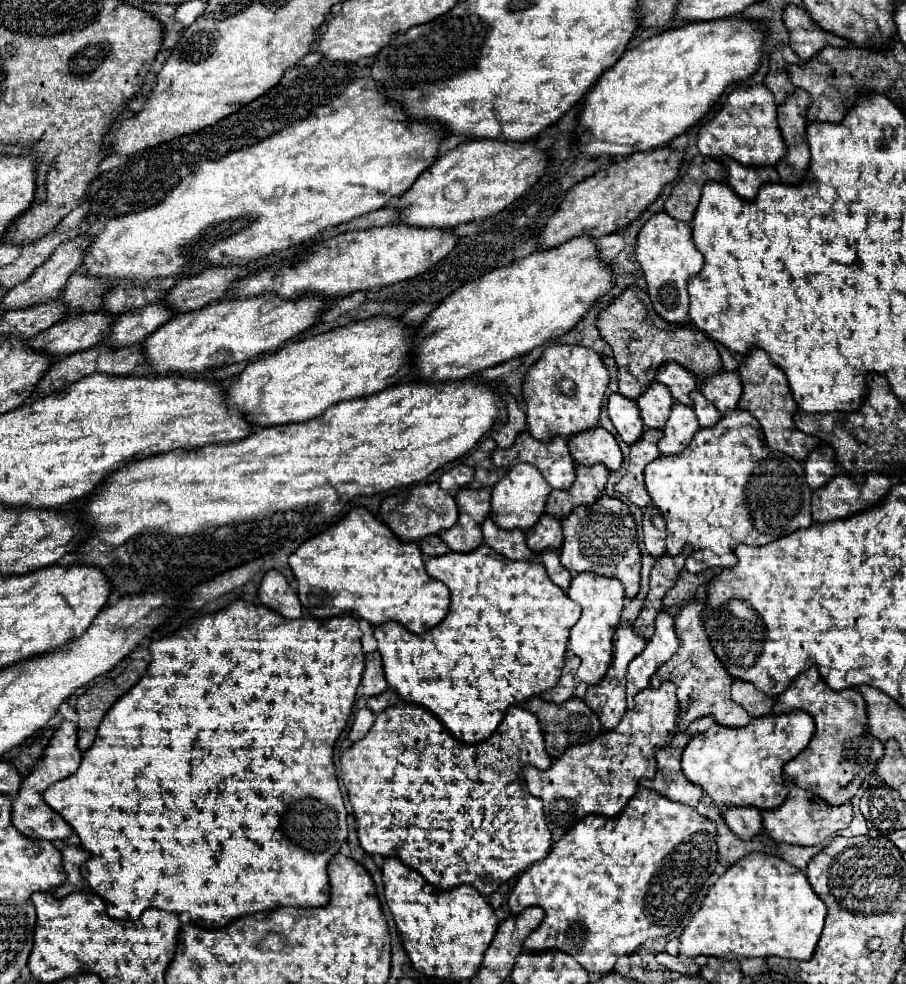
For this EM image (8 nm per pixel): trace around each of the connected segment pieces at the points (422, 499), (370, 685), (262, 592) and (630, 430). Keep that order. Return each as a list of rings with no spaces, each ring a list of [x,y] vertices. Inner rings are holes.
[[[429,483],[429,485],[409,487],[399,495],[385,497],[381,503],[381,519],[397,535],[397,539],[409,543],[409,541],[419,541],[429,535],[439,535],[441,531],[453,527],[459,519],[459,513],[457,513],[457,503],[453,495],[449,497],[445,491],[441,491],[437,483]]]
[[[367,653],[365,655],[365,671],[363,671],[363,681],[361,681],[361,691],[365,697],[373,697],[379,695],[387,689],[387,681],[383,675],[383,663],[381,663],[381,655],[375,653]]]
[[[269,571],[263,577],[259,587],[259,601],[263,605],[269,605],[273,611],[283,615],[285,619],[301,617],[301,603],[279,571]]]
[[[615,393],[609,397],[607,411],[609,411],[609,419],[613,421],[619,437],[627,445],[633,445],[637,443],[637,439],[641,439],[645,425],[643,425],[643,419],[639,415],[639,407],[635,401]]]

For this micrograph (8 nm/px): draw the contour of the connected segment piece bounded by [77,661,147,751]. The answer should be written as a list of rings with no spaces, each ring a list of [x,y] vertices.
[[[129,661],[119,677],[109,677],[103,683],[95,683],[77,699],[77,727],[79,727],[79,749],[85,751],[93,745],[97,729],[111,705],[123,697],[147,671],[147,661]]]

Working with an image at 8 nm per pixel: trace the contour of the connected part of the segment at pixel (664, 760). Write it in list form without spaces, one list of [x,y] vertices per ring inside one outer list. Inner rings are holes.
[[[703,717],[697,719],[689,725],[689,729],[685,733],[677,731],[673,741],[657,751],[657,775],[655,779],[643,779],[641,785],[647,789],[653,789],[657,793],[661,793],[663,797],[689,805],[689,807],[697,807],[697,803],[703,797],[701,787],[693,787],[693,783],[689,783],[681,771],[681,753],[687,747],[687,743],[699,735],[705,733],[709,727],[713,725],[711,717]]]

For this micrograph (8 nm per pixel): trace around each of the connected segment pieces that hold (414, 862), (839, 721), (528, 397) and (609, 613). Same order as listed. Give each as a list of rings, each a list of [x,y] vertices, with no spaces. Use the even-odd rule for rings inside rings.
[[[399,703],[393,707],[387,707],[385,711],[381,711],[375,719],[375,725],[369,729],[369,733],[353,743],[343,755],[341,755],[341,779],[345,783],[345,789],[349,793],[349,801],[353,805],[353,815],[357,819],[357,835],[359,835],[359,843],[361,847],[369,853],[369,855],[381,855],[381,857],[397,857],[401,863],[413,867],[415,871],[419,871],[425,881],[429,885],[435,885],[439,889],[453,889],[459,885],[471,885],[475,887],[483,897],[489,897],[491,893],[497,891],[495,885],[505,883],[507,879],[521,875],[527,867],[531,867],[535,861],[539,861],[541,857],[547,857],[549,849],[551,849],[551,833],[547,829],[545,817],[543,817],[543,805],[541,799],[535,799],[533,795],[529,795],[526,784],[521,779],[521,769],[523,765],[533,765],[541,771],[551,767],[551,759],[545,751],[545,743],[543,743],[543,735],[541,735],[541,727],[539,721],[533,713],[525,711],[523,707],[509,707],[509,711],[505,713],[505,719],[499,723],[499,727],[495,729],[495,733],[477,745],[467,745],[461,743],[457,739],[453,739],[453,735],[445,729],[445,725],[435,719],[435,715],[431,711],[427,711],[425,707],[413,705],[413,703]]]
[[[809,667],[793,679],[785,693],[777,697],[773,713],[777,715],[783,705],[793,705],[799,711],[807,711],[815,721],[811,743],[795,759],[785,763],[783,773],[795,779],[799,787],[805,787],[825,799],[829,805],[843,805],[855,795],[863,779],[875,771],[879,759],[883,757],[883,743],[867,731],[865,701],[861,693],[857,689],[833,691],[821,679],[817,667]]]
[[[551,345],[543,357],[527,371],[523,385],[527,431],[539,439],[571,437],[599,425],[603,395],[609,383],[609,371],[593,349],[581,345]]]
[[[579,573],[571,579],[571,587],[569,587],[567,595],[583,607],[583,615],[573,625],[571,637],[569,637],[571,651],[581,659],[581,667],[577,669],[577,679],[587,685],[597,685],[605,677],[605,673],[611,665],[613,633],[621,621],[625,591],[617,579],[593,575],[593,573]]]

